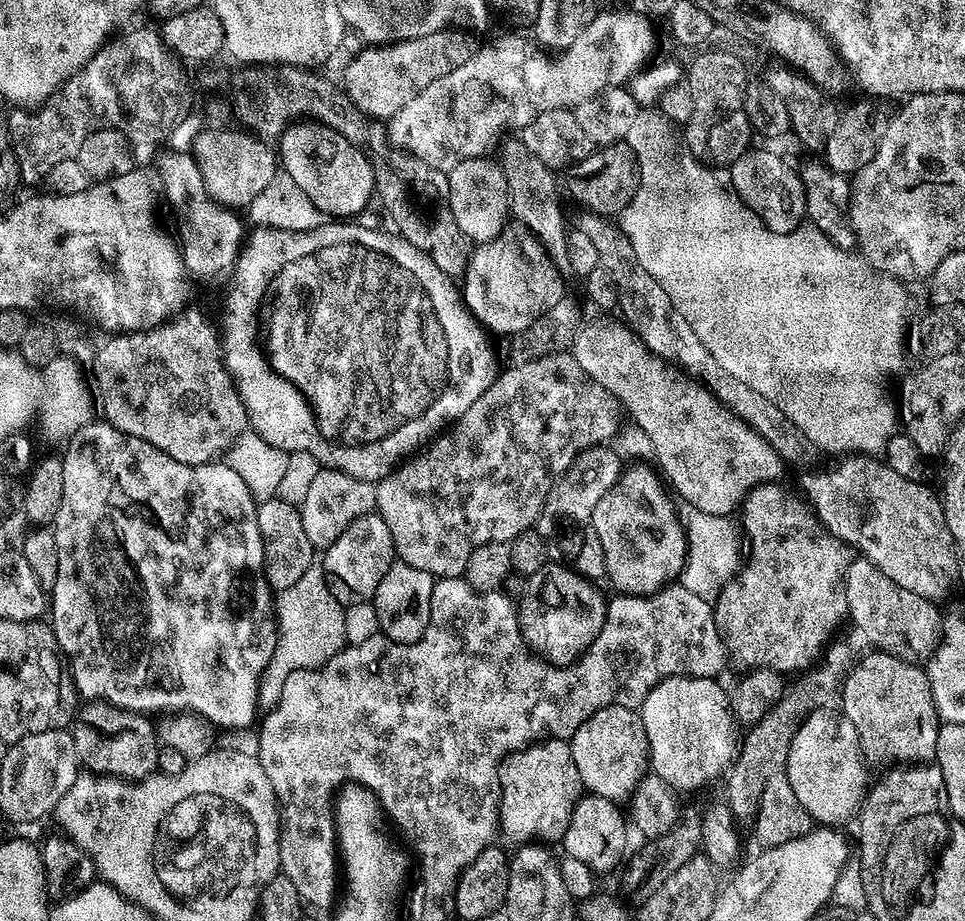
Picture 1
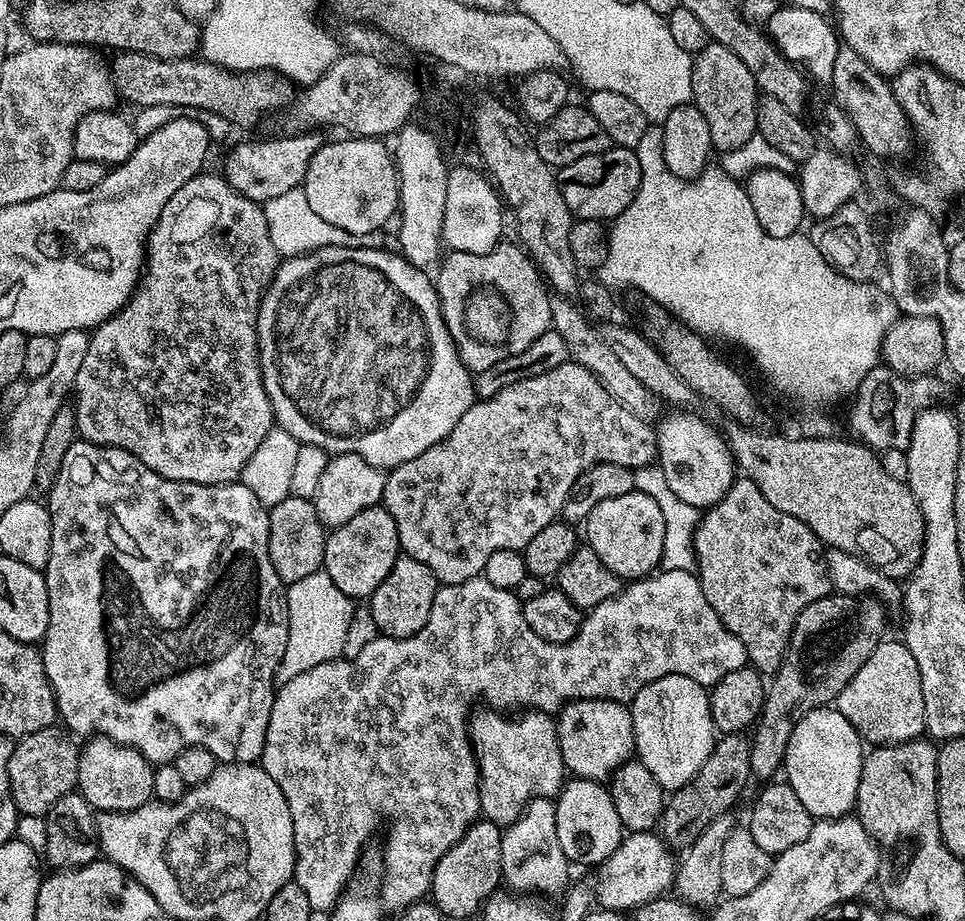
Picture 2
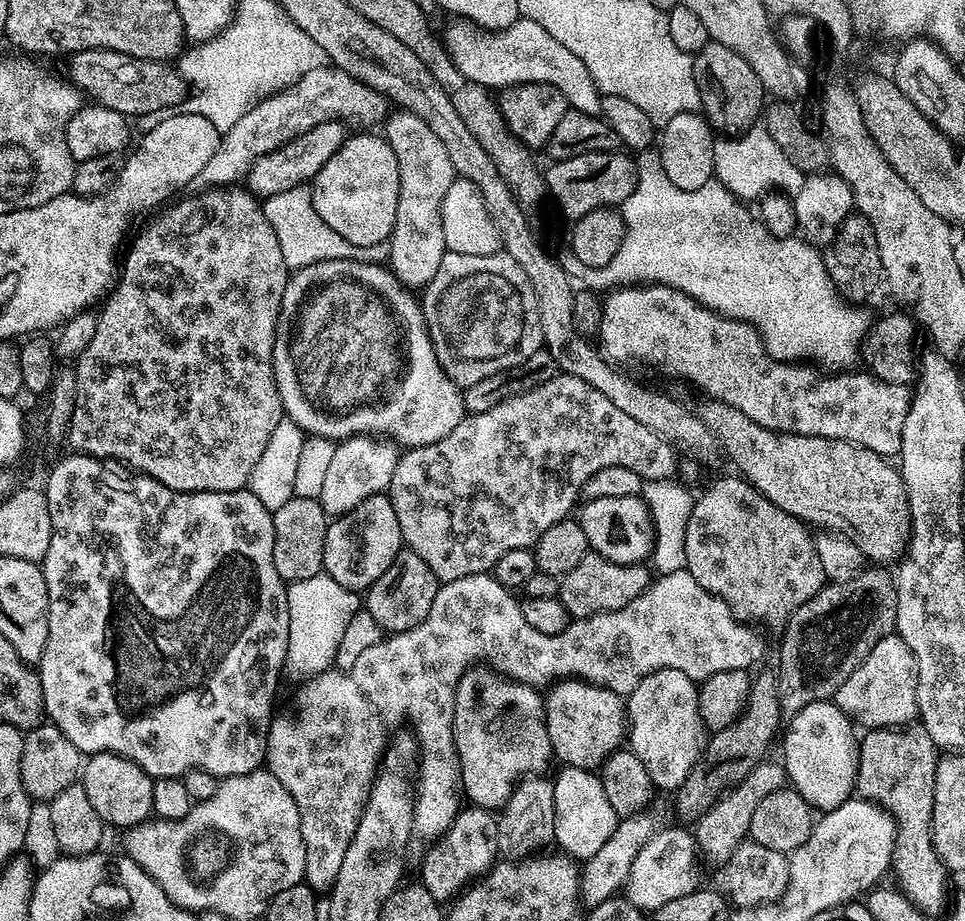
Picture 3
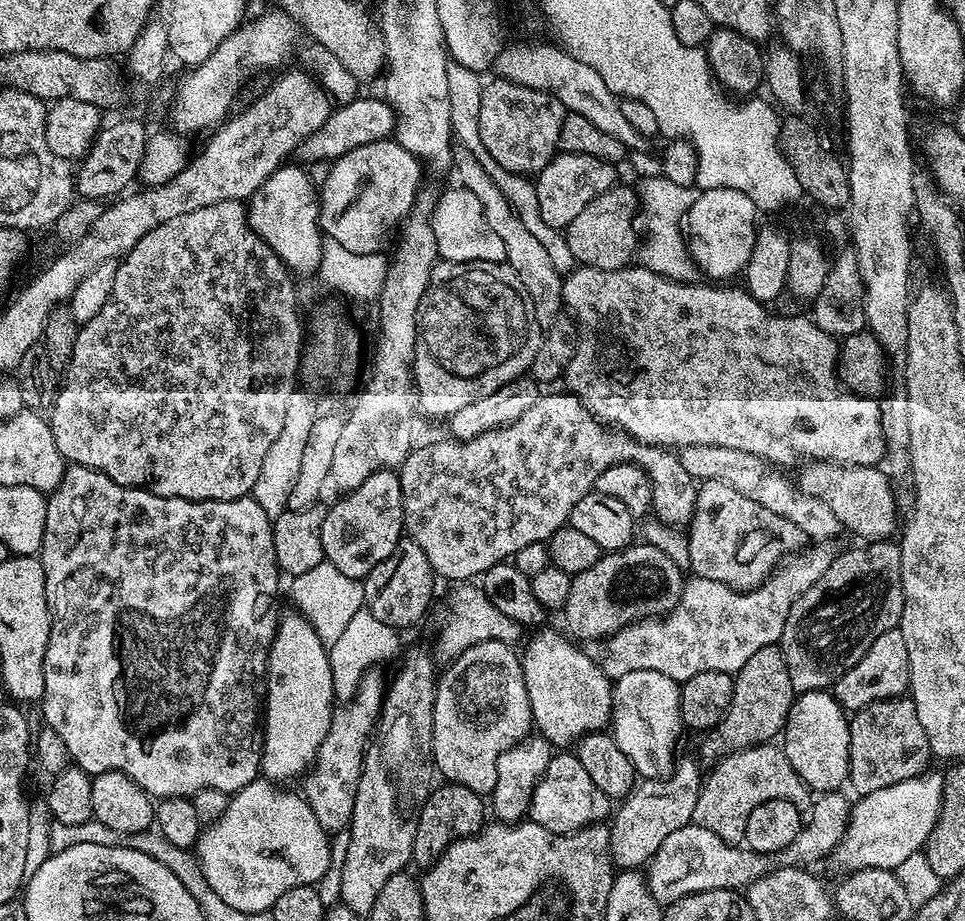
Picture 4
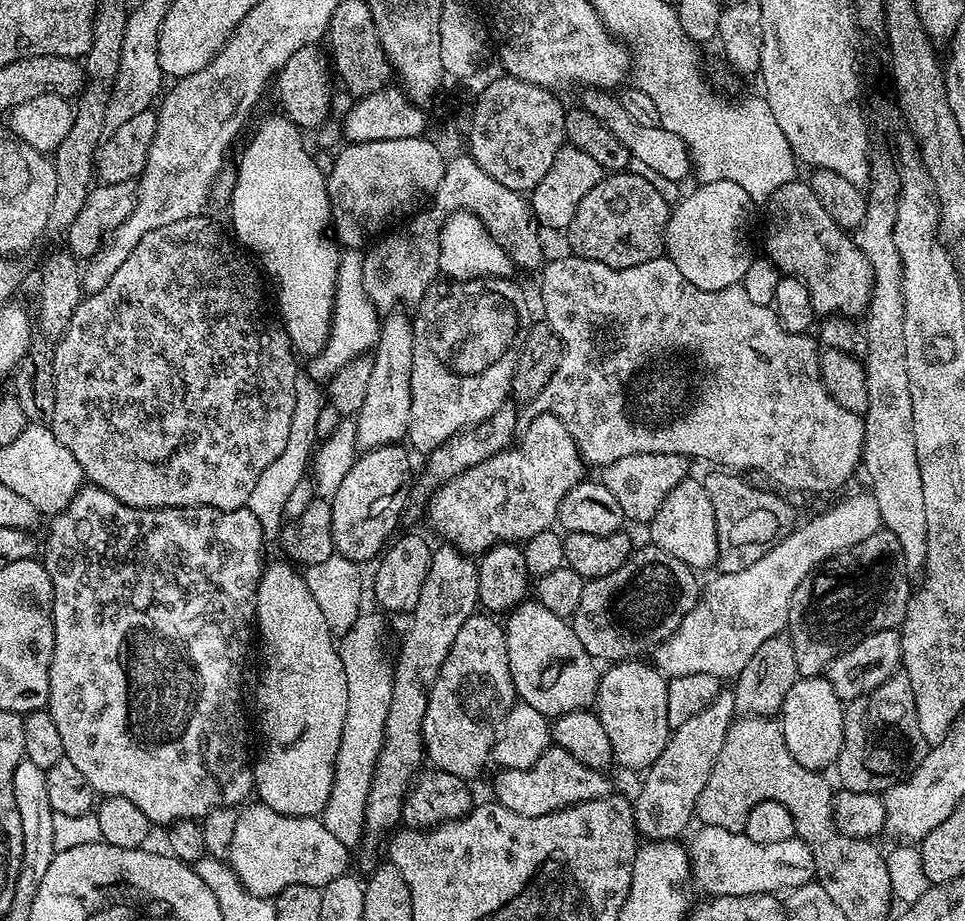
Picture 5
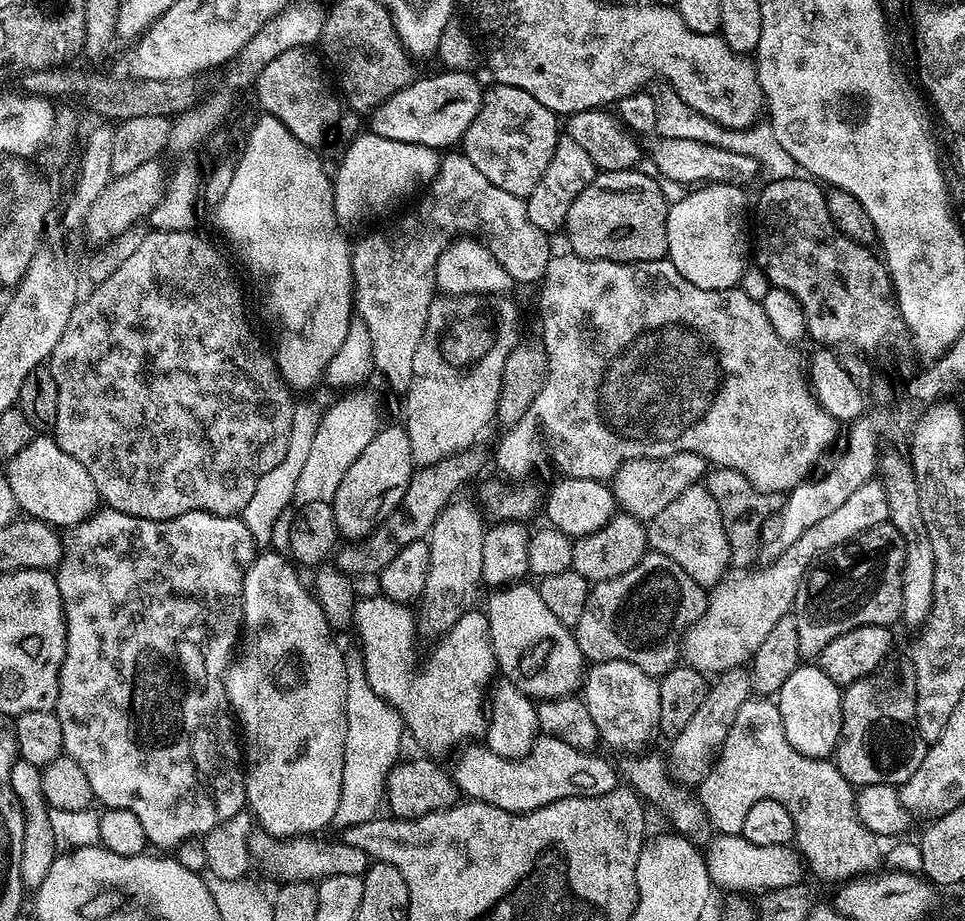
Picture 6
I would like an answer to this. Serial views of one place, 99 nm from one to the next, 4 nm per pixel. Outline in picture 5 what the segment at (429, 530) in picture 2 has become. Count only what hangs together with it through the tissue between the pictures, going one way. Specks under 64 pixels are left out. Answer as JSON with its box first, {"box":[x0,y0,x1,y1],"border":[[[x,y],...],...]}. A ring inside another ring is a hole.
{"box":[426,412,718,570],"border":[[[542,412],[533,415],[533,420],[528,425],[523,425],[522,431],[518,436],[518,443],[510,448],[503,448],[498,454],[494,454],[490,458],[486,458],[486,462],[478,462],[478,466],[470,466],[470,470],[460,472],[454,478],[450,478],[446,483],[439,485],[429,495],[428,503],[426,505],[426,516],[428,512],[428,524],[437,532],[441,537],[439,538],[444,542],[451,542],[455,547],[459,548],[461,552],[476,558],[481,554],[488,551],[489,548],[495,546],[495,544],[503,544],[505,542],[523,542],[534,538],[534,534],[542,534],[549,531],[557,523],[560,514],[560,503],[562,498],[570,491],[575,484],[581,483],[585,479],[586,473],[586,461],[583,456],[580,455],[578,446],[572,440],[570,430],[566,430],[566,426],[560,421],[557,416],[551,416],[549,412]],[[689,478],[678,482],[662,506],[658,506],[658,514],[654,514],[646,532],[653,545],[666,554],[678,558],[686,567],[693,570],[712,568],[718,558],[718,534],[716,533],[716,519],[714,506],[710,506],[710,494],[706,494],[703,483],[699,479]]]}

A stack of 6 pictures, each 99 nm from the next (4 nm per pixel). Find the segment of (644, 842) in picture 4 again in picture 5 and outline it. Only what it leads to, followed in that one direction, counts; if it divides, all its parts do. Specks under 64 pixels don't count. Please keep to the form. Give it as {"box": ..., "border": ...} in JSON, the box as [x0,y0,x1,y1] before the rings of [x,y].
{"box":[632,690,736,841],"border":[[[721,690],[706,710],[682,722],[682,726],[671,729],[662,754],[643,773],[644,785],[634,796],[632,809],[636,831],[645,841],[676,840],[687,830],[688,823],[693,823],[698,794],[702,794],[706,781],[710,779],[710,770],[714,770],[714,762],[718,762],[722,742],[726,742],[728,728],[736,715],[735,691]]]}

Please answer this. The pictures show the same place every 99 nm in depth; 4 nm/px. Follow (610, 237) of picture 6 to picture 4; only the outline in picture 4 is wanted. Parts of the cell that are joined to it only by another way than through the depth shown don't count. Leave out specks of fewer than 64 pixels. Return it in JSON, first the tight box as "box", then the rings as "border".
{"box":[564,186,638,270],"border":[[[617,186],[598,194],[564,232],[568,243],[567,255],[576,259],[577,265],[598,270],[618,270],[629,267],[638,252],[638,192],[635,187]]]}

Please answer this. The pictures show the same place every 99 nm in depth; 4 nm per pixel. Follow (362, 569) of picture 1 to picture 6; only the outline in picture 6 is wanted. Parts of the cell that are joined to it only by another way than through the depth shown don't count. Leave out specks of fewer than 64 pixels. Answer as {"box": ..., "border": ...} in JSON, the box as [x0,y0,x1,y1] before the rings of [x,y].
{"box":[332,422,413,542],"border":[[[400,422],[385,423],[367,443],[366,450],[354,459],[354,464],[343,475],[337,493],[332,498],[334,518],[338,522],[341,537],[352,542],[359,541],[373,532],[391,512],[397,511],[404,503],[413,471],[408,429]]]}

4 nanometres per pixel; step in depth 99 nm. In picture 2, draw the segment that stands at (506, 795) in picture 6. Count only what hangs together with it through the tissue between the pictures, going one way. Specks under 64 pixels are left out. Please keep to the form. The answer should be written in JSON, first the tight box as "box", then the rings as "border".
{"box":[555,778,626,865],"border":[[[572,778],[555,797],[558,846],[573,865],[600,864],[611,861],[626,829],[620,823],[618,810],[614,810],[612,793],[601,781]]]}

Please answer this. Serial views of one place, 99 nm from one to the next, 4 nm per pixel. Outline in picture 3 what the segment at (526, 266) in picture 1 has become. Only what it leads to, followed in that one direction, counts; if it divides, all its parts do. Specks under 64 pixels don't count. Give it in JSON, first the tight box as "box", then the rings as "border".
{"box":[422,250,544,390],"border":[[[503,250],[489,256],[447,251],[439,263],[437,274],[422,294],[424,321],[438,362],[445,375],[461,390],[482,382],[482,378],[490,378],[490,374],[511,372],[526,362],[530,354],[544,348],[542,322],[538,322],[538,302],[534,302],[530,278],[526,278],[522,266],[518,266],[518,262]]]}

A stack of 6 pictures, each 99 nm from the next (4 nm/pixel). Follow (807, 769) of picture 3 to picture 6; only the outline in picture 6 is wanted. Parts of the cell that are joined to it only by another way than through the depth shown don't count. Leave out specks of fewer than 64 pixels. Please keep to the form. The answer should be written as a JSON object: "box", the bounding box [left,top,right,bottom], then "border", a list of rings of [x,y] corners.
{"box":[778,662,842,760],"border":[[[804,662],[782,682],[778,693],[778,703],[782,714],[782,726],[790,746],[798,754],[806,754],[819,760],[831,757],[840,741],[842,730],[841,685],[830,682],[826,674],[815,663]]]}

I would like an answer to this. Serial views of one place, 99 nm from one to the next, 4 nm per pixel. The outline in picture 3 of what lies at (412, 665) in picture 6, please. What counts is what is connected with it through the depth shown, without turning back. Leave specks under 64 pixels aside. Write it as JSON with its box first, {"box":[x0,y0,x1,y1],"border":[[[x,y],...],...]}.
{"box":[454,662,553,808],"border":[[[484,662],[473,664],[462,674],[454,694],[454,746],[460,759],[460,787],[475,807],[503,808],[521,778],[543,773],[548,760],[553,759],[550,734],[544,721],[544,696],[536,692],[539,691],[533,685],[505,676]]]}

